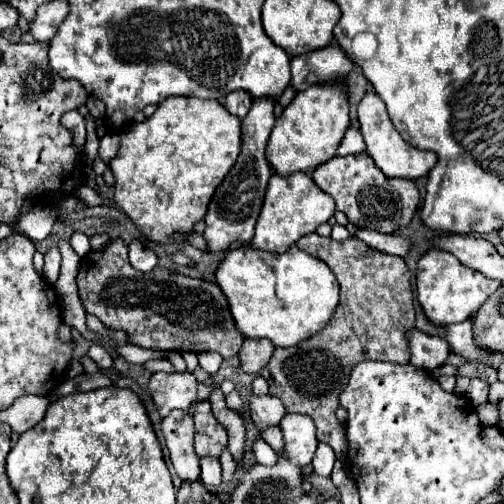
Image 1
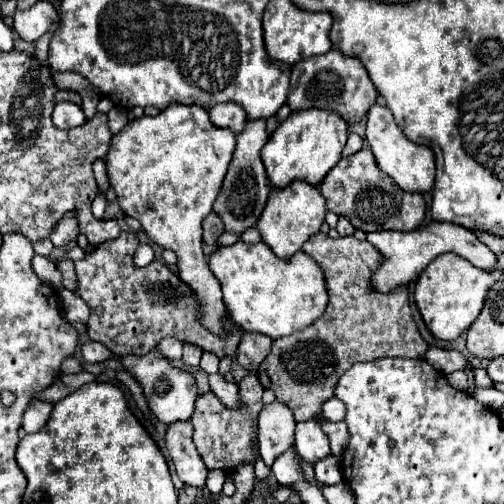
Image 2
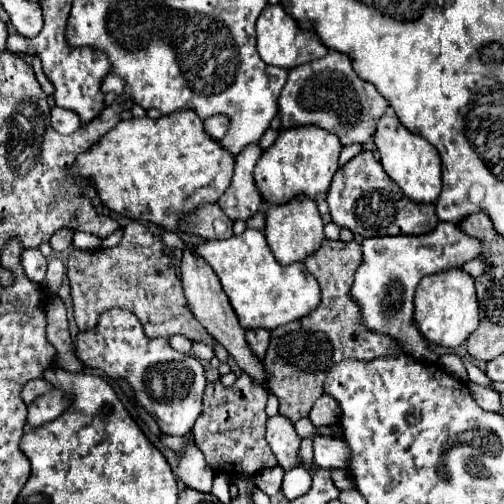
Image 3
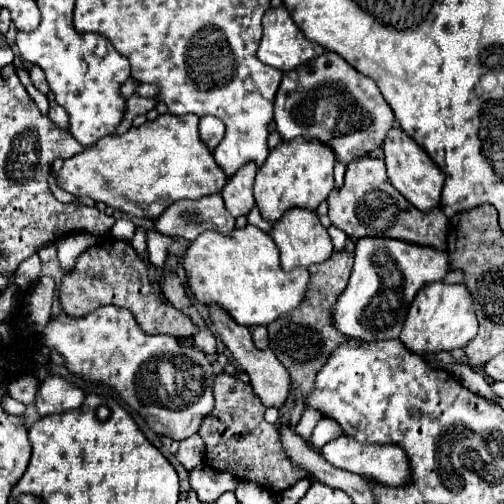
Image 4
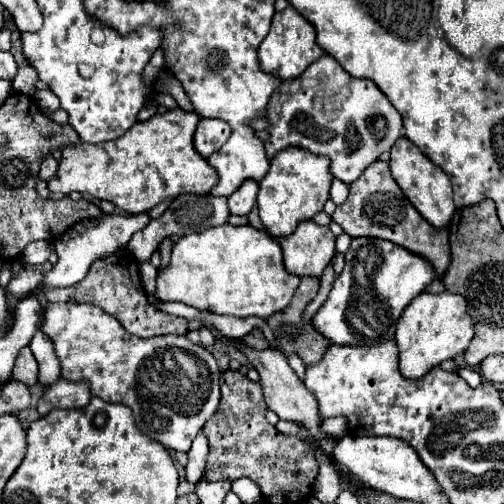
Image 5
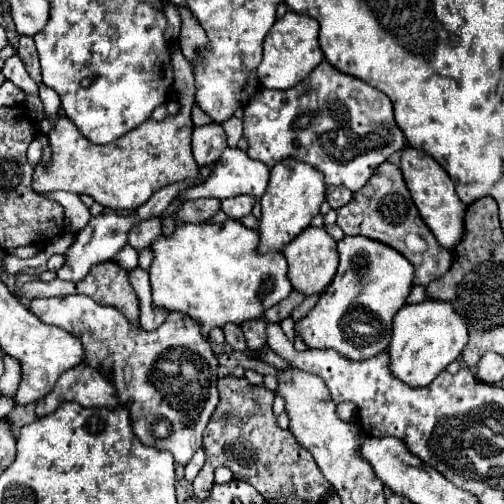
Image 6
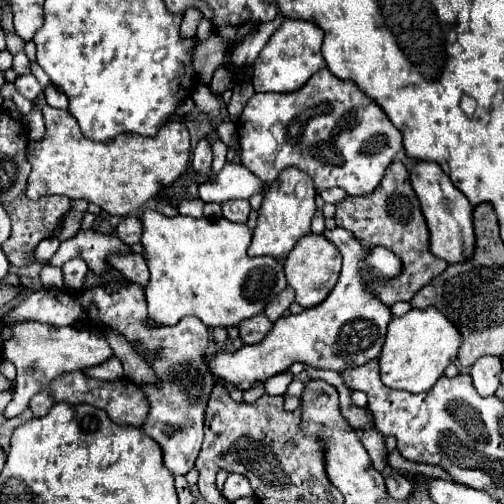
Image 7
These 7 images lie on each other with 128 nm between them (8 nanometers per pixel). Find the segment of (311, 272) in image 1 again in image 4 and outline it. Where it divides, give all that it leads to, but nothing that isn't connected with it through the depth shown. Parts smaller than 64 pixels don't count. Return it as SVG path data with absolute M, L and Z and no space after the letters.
M246 226L234 230L232 234L206 230L186 248L182 262L184 262L188 290L196 298L196 302L216 304L218 308L224 308L242 326L256 326L256 324L268 326L284 312L292 312L292 308L296 308L296 304L300 304L300 300L304 298L304 288L308 286L308 270L294 268L292 272L284 272L278 258L278 246L274 244L272 236L256 226Z

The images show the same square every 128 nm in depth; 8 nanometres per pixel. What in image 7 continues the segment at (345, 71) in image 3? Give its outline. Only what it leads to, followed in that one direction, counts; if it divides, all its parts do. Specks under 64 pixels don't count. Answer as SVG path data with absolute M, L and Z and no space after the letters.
M328 68L316 72L304 84L304 88L296 92L254 94L248 100L236 126L242 148L242 164L260 180L264 180L264 184L272 184L274 180L278 180L278 174L284 168L294 166L314 180L314 188L318 192L338 186L346 190L350 196L370 194L380 184L386 168L394 160L394 154L402 148L402 134L388 120L388 116L384 116L382 108L376 102L362 96L356 84L336 78Z

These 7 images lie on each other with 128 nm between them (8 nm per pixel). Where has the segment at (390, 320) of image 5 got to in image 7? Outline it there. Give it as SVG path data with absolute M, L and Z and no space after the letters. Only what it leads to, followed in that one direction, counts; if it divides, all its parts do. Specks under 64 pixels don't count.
M338 226L334 230L326 228L324 236L342 252L344 258L342 274L330 296L310 310L280 318L268 332L268 336L258 344L244 344L234 354L218 352L210 358L206 356L206 364L214 378L222 380L224 384L232 384L240 390L250 390L258 382L264 384L270 376L286 372L294 362L302 362L318 370L344 372L348 368L356 368L366 364L368 360L378 358L392 314L388 306L380 304L380 300L376 300L364 288L360 268L366 266L372 272L378 272L380 276L398 276L400 260L386 248L372 248L372 252L364 252L352 232Z

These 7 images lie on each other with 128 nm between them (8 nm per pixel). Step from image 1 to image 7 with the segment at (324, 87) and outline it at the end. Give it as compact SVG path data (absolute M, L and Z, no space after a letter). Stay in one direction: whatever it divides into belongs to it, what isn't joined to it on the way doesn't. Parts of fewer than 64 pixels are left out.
M288 168L288 172L284 172L284 176L280 176L276 184L270 184L264 192L248 256L274 256L276 260L284 260L296 242L310 234L310 222L316 212L314 198L316 190L312 188L312 180L308 180L308 176L304 176L298 168Z

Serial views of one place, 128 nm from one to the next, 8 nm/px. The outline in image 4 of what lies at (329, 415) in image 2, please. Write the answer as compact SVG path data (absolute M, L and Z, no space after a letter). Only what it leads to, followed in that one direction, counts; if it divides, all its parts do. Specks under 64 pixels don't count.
M306 408L304 410L304 414L302 414L302 418L298 420L298 424L296 426L292 426L290 422L282 422L280 426L288 426L288 428L294 428L294 432L296 434L300 434L300 438L304 440L304 442L308 442L308 446L312 446L310 444L310 436L312 436L312 430L314 430L314 426L318 424L318 420L322 418L322 414L318 412L318 410L314 410L314 408Z

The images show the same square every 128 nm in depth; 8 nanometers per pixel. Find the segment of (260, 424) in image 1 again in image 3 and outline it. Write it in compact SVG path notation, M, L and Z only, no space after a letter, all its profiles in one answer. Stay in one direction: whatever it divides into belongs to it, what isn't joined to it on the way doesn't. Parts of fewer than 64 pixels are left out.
M276 414L274 418L268 418L268 426L266 426L266 440L272 448L272 452L278 458L278 464L284 470L292 470L300 464L298 458L298 450L300 450L300 442L302 438L296 434L294 424L290 420L284 420L284 416Z

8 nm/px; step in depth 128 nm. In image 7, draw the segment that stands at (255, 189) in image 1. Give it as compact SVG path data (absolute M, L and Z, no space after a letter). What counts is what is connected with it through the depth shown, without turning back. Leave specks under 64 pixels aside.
M232 200L222 204L222 216L230 222L244 222L248 220L250 214L250 202L248 200Z

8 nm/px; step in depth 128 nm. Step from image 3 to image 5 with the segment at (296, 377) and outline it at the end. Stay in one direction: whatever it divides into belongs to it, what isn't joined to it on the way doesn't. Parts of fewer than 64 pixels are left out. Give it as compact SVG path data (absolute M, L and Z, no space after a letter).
M304 278L288 308L268 318L268 326L272 328L282 352L296 352L304 364L314 364L320 360L330 346L330 342L324 340L324 336L320 336L312 324L302 324L302 312L306 304L318 294L318 288L320 282L316 278Z

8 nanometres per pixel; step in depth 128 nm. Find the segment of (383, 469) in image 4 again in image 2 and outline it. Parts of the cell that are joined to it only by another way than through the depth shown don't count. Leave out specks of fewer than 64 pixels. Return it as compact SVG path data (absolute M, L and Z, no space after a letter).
M306 420L306 422L296 424L294 448L306 462L318 462L332 456L328 436L322 432L316 420Z

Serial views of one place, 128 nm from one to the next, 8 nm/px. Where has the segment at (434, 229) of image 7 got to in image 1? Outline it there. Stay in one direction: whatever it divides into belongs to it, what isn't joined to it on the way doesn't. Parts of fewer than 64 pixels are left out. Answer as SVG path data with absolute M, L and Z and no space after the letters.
M366 94L358 106L358 120L360 120L360 132L366 142L366 152L374 160L374 164L382 170L388 178L406 178L416 180L430 172L430 168L436 164L436 154L428 150L418 150L404 142L404 138L396 132L392 120L388 118L384 102L376 94Z

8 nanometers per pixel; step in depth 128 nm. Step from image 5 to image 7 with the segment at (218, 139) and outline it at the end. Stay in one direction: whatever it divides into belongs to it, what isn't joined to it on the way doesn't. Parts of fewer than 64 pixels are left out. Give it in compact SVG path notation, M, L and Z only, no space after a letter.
M206 140L198 142L192 154L192 166L194 166L194 172L200 172L204 176L212 172L212 150L210 150L210 144L206 144Z

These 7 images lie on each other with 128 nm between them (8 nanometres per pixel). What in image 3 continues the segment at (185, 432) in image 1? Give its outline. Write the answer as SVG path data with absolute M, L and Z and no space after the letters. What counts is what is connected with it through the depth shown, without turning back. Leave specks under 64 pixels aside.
M190 444L184 450L184 456L180 458L180 466L178 466L178 476L188 488L194 488L204 494L212 490L214 472L212 468L208 468L204 454L196 448L196 444Z

